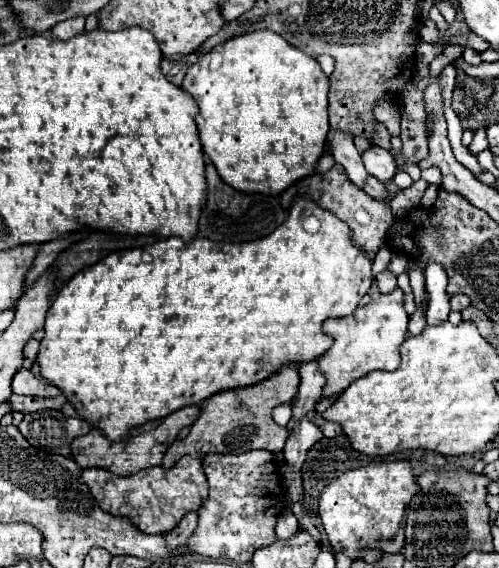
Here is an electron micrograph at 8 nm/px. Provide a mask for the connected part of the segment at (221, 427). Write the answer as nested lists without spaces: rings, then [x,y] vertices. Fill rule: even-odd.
[[[288,364],[278,374],[270,376],[268,380],[260,384],[254,384],[248,388],[226,390],[226,392],[218,392],[210,396],[204,404],[200,404],[202,412],[192,424],[190,434],[182,440],[176,440],[168,448],[162,466],[172,468],[172,464],[176,464],[176,460],[180,460],[186,454],[192,458],[200,458],[200,454],[242,454],[254,448],[280,452],[286,444],[288,428],[280,428],[272,420],[270,414],[278,404],[290,402],[296,396],[298,382],[300,382],[300,376],[298,376],[296,364]],[[196,440],[198,440],[198,452],[196,452]]]

